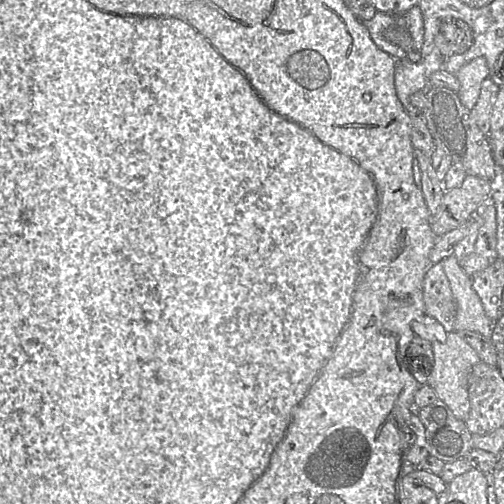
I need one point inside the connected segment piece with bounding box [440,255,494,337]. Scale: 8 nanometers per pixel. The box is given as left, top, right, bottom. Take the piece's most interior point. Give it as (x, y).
(470, 316)

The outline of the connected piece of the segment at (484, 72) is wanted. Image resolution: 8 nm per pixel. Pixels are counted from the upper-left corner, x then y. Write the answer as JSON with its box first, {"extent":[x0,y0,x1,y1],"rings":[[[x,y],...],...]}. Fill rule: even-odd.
{"extent":[455,57,490,110],"rings":[[[477,57],[471,60],[462,66],[455,76],[459,82],[459,99],[468,110],[471,110],[478,100],[483,81],[490,76],[486,59]]]}

